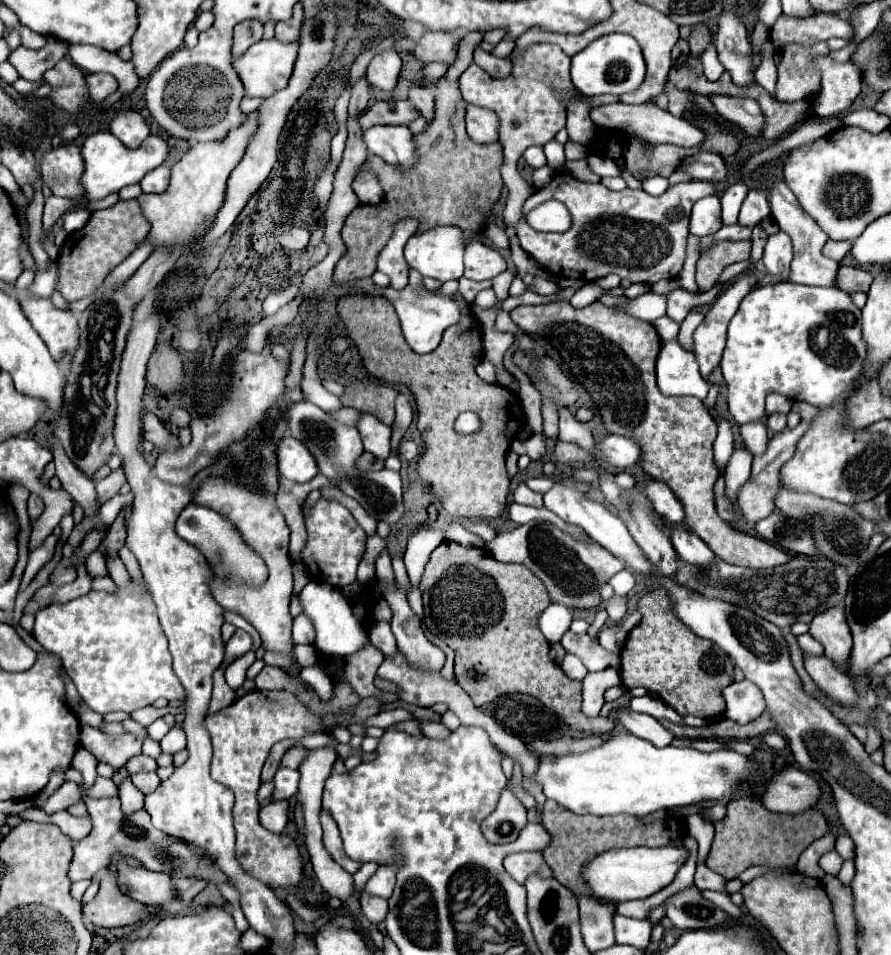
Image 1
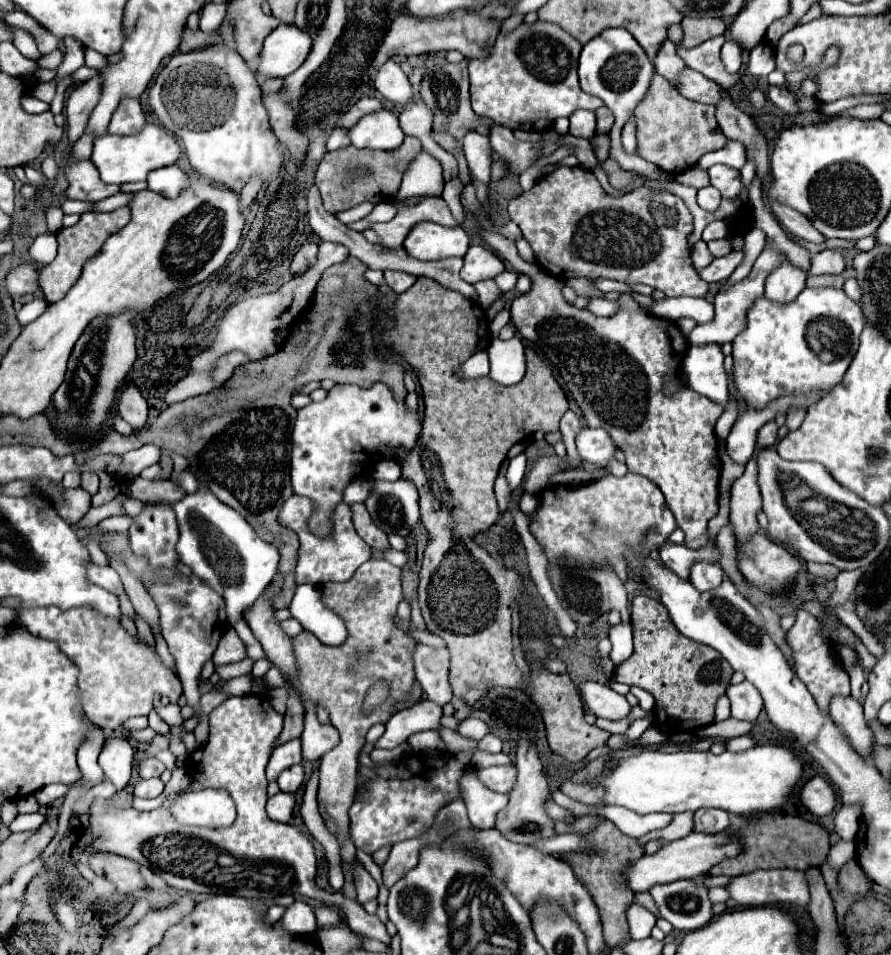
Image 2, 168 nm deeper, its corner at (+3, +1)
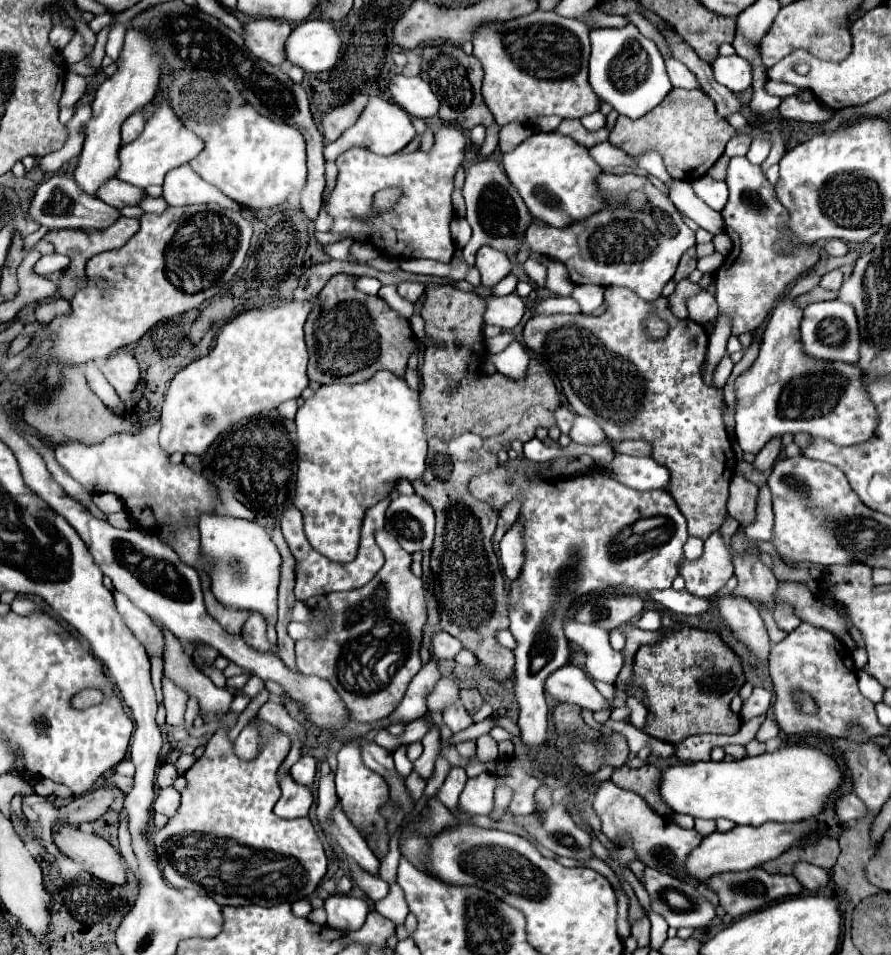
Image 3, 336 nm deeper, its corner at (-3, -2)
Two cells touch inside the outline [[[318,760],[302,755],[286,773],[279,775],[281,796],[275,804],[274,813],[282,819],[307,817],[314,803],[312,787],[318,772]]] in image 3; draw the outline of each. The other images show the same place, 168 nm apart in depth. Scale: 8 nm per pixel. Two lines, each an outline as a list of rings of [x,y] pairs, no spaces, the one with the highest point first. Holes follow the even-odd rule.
[[[302,755],[291,767],[291,777],[301,785],[311,786],[318,772],[318,760],[311,755]]]
[[[290,770],[280,774],[278,782],[281,796],[275,804],[274,813],[282,819],[307,817],[314,803],[312,787],[295,782]]]

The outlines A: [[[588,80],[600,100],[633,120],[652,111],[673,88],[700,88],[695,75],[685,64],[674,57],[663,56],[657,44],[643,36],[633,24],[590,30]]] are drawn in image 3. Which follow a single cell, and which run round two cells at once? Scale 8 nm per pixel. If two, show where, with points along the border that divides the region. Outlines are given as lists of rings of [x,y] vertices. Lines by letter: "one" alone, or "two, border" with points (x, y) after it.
A: two, border (665, 57), (663, 61), (666, 73), (674, 87)

